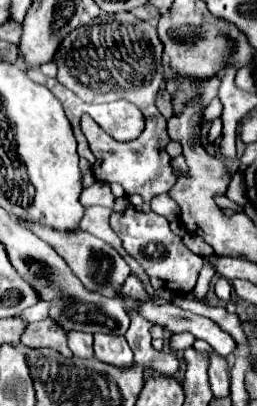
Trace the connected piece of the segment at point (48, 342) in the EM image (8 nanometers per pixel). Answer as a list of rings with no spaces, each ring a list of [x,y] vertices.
[[[44,319],[38,323],[28,323],[22,333],[22,343],[26,347],[50,347],[62,353],[64,357],[72,357],[72,351],[66,343],[66,333],[52,319]]]

